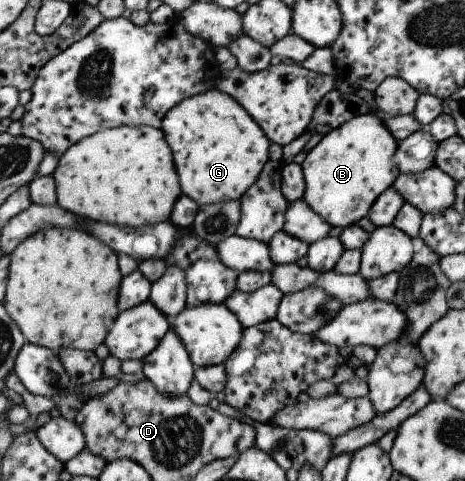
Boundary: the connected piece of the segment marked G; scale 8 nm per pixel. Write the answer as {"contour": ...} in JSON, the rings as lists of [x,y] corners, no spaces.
{"contour":[[[215,87],[178,103],[172,107],[160,121],[160,131],[170,149],[172,165],[178,177],[181,194],[190,197],[197,206],[238,200],[256,181],[264,163],[268,160],[270,142],[248,115],[230,95],[218,91]]]}

